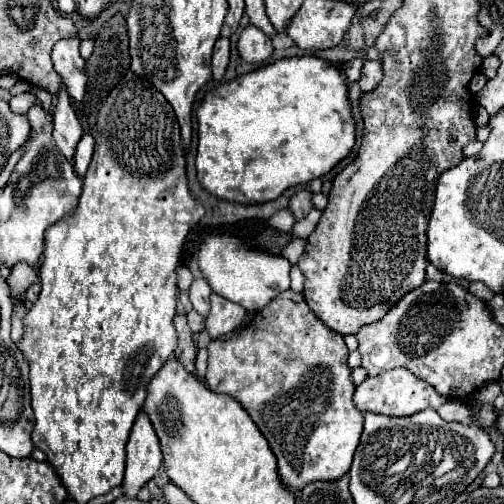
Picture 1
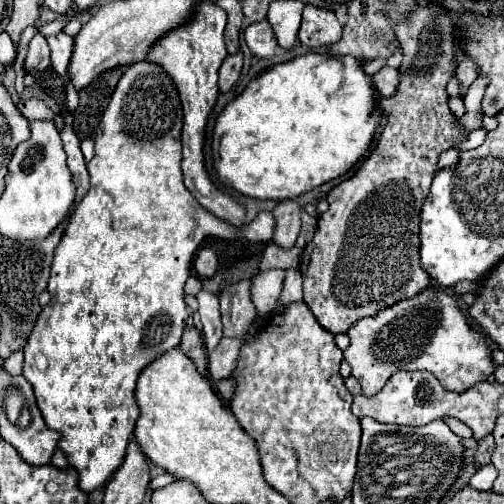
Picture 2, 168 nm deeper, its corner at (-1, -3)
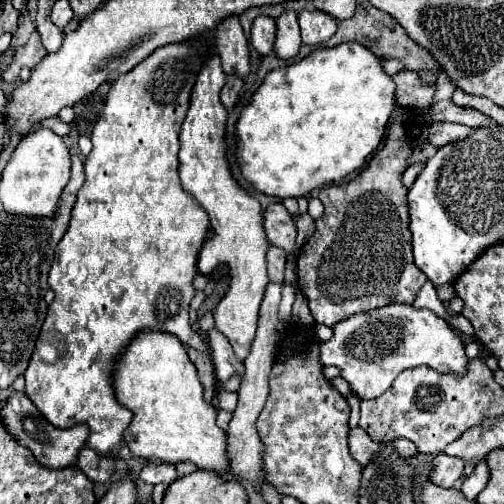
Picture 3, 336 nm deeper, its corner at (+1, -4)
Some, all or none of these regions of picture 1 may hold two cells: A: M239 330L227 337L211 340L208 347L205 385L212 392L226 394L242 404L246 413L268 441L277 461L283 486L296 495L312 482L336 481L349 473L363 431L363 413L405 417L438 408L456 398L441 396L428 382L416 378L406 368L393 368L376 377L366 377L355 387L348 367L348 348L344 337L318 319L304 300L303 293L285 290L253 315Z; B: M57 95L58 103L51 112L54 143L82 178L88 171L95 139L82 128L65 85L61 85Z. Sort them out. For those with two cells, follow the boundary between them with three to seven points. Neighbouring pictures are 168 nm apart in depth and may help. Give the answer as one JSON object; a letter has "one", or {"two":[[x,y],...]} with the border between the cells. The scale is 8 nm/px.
{"A":{"two":[[356,387],[352,394],[352,400],[353,404],[362,413]]},"B":{"two":[[84,131],[77,141],[74,150],[74,166]]}}

